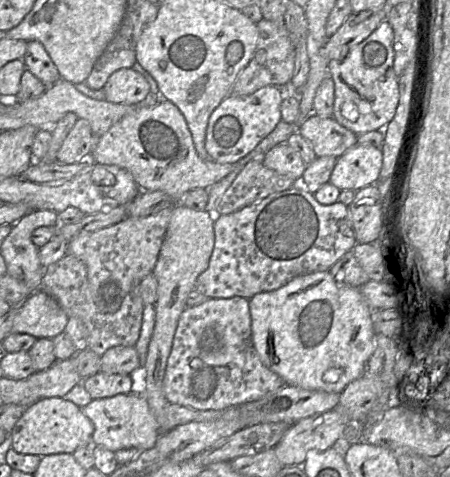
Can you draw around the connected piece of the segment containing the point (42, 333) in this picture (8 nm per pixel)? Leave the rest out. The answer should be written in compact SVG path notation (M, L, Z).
M37 290L23 302L10 333L53 339L64 332L68 320L69 316L53 297Z

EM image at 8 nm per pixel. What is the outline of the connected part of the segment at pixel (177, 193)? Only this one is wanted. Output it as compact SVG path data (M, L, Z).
M163 98L156 103L139 105L115 123L100 137L89 159L96 164L116 165L128 170L141 191L164 192L176 203L180 203L189 191L198 188L209 189L238 166L236 163L217 163L210 158L202 158L196 151L184 115L175 104Z

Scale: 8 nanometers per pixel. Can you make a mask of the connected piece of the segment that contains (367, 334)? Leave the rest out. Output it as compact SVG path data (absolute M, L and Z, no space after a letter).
M319 271L297 276L276 290L257 293L249 299L249 310L252 341L260 360L268 369L280 376L285 382L285 385L296 386L306 390L340 394L350 382L365 374L366 363L375 350L375 331L371 320L371 308L359 288L336 281L329 271Z

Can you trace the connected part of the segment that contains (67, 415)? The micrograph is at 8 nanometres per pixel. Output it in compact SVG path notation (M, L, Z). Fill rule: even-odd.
M64 397L43 398L26 408L12 431L11 447L21 454L45 456L58 453L70 453L90 444L94 425L83 413L82 408Z

